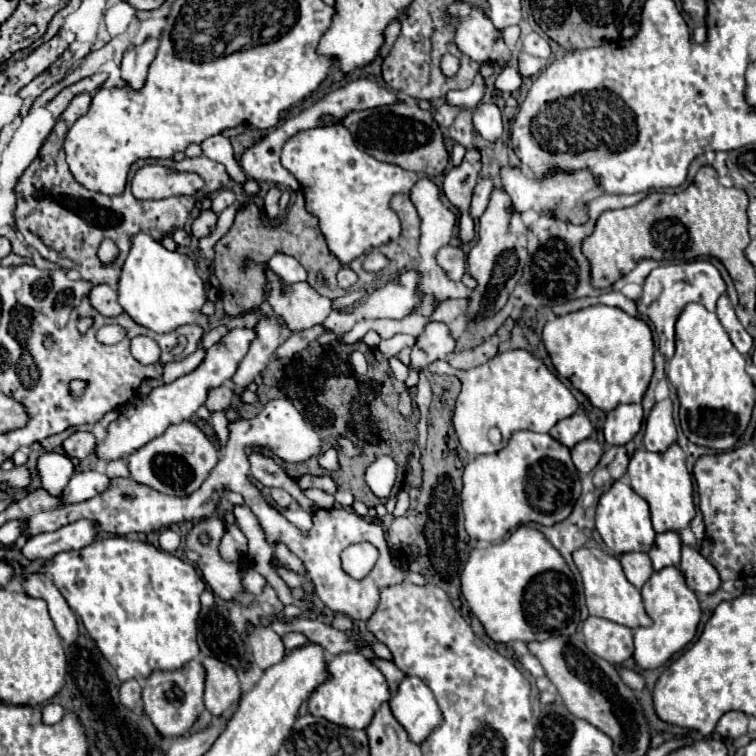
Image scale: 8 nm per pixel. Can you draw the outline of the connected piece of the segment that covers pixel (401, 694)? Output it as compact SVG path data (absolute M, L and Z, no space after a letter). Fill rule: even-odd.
M406 676L400 682L396 696L390 700L390 710L416 744L422 744L422 740L440 724L436 698L416 676Z

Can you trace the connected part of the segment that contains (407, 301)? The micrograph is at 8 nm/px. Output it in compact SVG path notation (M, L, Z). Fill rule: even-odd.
M408 270L404 274L400 274L396 280L388 282L384 288L376 288L374 292L368 294L368 298L360 304L356 304L354 308L346 310L346 312L334 312L330 314L326 320L324 320L324 328L328 332L336 332L336 334L342 334L342 332L348 332L356 322L360 320L378 320L378 318L390 318L390 320L400 320L404 316L408 316L410 312L416 310L416 306L422 302L422 294L418 290L418 284L422 280L422 274L418 270Z

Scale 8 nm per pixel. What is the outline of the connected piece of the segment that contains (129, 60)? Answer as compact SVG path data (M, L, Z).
M146 40L140 46L132 46L122 60L122 80L132 90L140 90L146 82L146 74L150 68L150 62L154 60L158 50L158 40Z

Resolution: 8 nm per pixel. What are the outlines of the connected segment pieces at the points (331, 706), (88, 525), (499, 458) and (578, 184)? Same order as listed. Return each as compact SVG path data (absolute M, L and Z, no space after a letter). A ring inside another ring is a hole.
M356 652L338 654L328 662L328 670L332 678L310 694L308 710L316 716L328 718L328 722L336 722L338 726L364 730L372 722L372 716L380 708L380 704L390 700L390 690L384 674L362 654L356 654Z
M78 520L74 524L62 526L56 532L44 532L44 534L38 534L36 538L30 538L26 542L26 546L22 548L22 554L30 562L40 560L40 558L48 560L58 552L80 550L80 548L88 546L94 540L96 532L98 530L92 526L92 522Z
M516 432L512 434L508 446L490 456L476 456L464 468L464 488L462 488L462 510L466 518L466 532L472 540L484 542L500 542L512 528L536 522L542 526L554 526L566 520L578 500L580 488L580 472L572 464L570 450L556 442L548 434L538 432Z
M502 168L500 176L502 176L502 188L510 194L516 212L524 212L524 210L554 212L558 218L568 218L570 222L584 222L586 212L584 212L584 204L580 202L580 198L584 194L588 194L590 190L594 190L594 186L596 186L592 174L588 174L586 170L580 170L576 174L564 174L560 170L552 170L542 180L526 180L522 170Z

